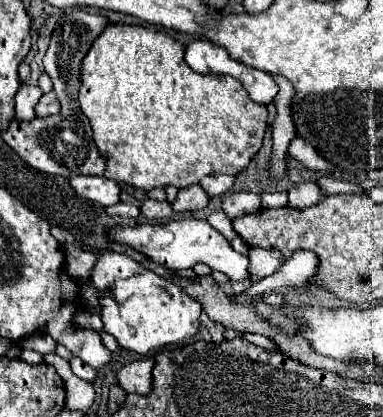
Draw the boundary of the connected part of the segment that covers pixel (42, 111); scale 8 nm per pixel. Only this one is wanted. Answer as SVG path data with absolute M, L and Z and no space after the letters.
M53 92L43 94L35 106L37 116L49 116L49 114L59 114L59 100Z

